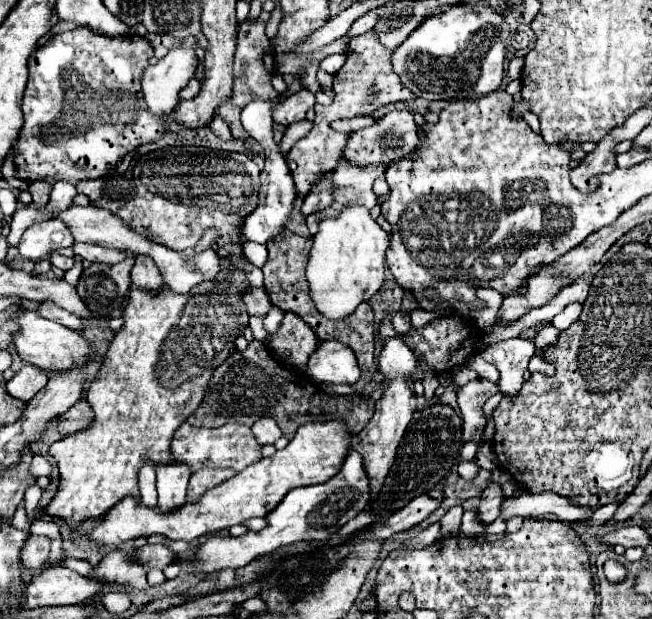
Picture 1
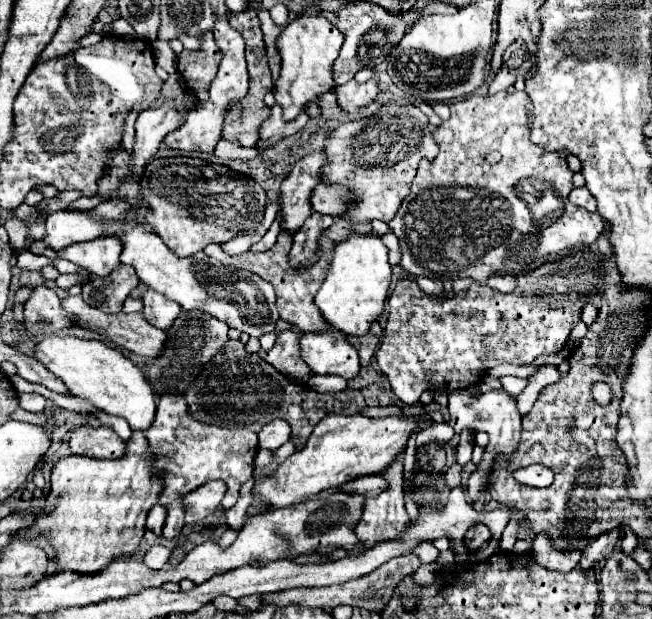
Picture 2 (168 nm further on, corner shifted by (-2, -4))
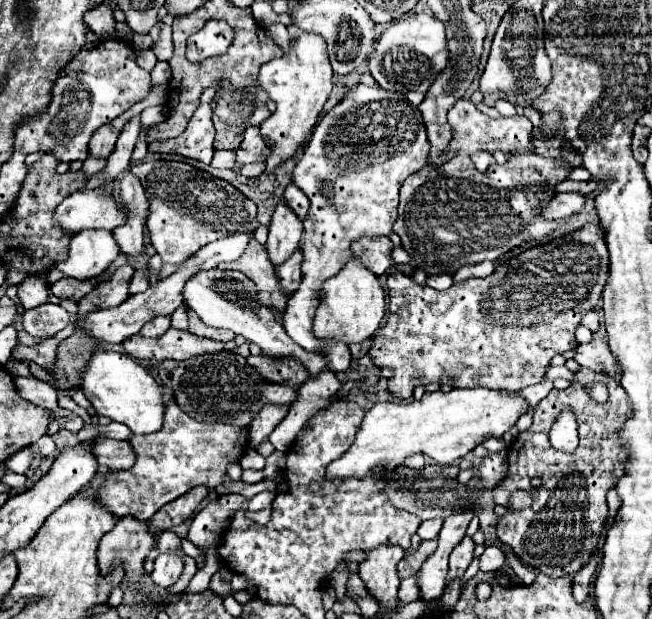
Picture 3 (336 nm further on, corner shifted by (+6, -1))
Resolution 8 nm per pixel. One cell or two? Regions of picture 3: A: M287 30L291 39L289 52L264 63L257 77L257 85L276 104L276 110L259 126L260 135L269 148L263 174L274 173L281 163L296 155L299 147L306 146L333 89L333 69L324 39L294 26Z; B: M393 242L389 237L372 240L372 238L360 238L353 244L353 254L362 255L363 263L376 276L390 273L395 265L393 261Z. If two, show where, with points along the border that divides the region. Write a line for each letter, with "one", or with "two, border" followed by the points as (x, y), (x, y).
A: one
B: one

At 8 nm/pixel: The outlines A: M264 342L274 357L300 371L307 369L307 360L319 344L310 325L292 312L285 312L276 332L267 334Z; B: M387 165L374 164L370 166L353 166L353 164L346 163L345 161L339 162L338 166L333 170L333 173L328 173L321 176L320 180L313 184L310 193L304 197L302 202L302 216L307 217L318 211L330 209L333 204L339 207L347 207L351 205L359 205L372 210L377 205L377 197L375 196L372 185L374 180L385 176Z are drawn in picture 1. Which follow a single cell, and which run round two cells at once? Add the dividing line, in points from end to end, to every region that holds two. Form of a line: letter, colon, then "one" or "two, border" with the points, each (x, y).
A: one
B: two, border (332, 173), (331, 195), (334, 203)

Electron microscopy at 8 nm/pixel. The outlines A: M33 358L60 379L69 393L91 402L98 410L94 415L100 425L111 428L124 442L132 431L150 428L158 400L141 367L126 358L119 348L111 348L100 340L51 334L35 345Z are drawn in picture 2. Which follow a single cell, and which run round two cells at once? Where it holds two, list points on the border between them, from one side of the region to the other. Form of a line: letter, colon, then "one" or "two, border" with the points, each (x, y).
A: two, border (98, 411), (102, 410), (121, 416), (132, 430)

